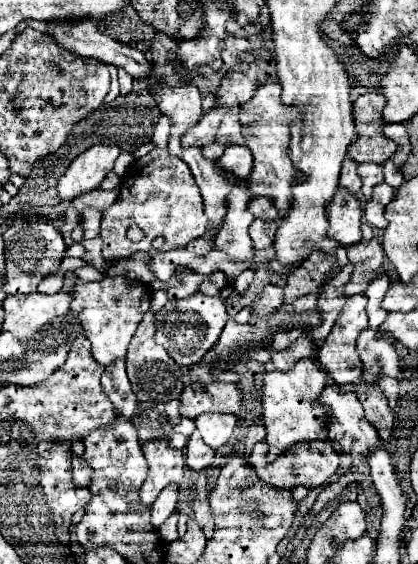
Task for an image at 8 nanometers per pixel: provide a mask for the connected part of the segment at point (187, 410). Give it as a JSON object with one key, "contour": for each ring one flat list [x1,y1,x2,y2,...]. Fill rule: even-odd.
{"contour":[[190,383,180,397,180,415,188,419,196,419,204,411,238,413,240,407,240,391,232,383]]}

